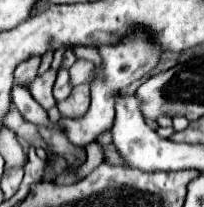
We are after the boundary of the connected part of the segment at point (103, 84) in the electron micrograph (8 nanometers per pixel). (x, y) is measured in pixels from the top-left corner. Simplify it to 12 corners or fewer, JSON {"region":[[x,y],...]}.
{"region":[[141,30],[99,46],[89,112],[61,120],[69,142],[91,144],[113,126],[117,95],[149,74],[163,50]]}

